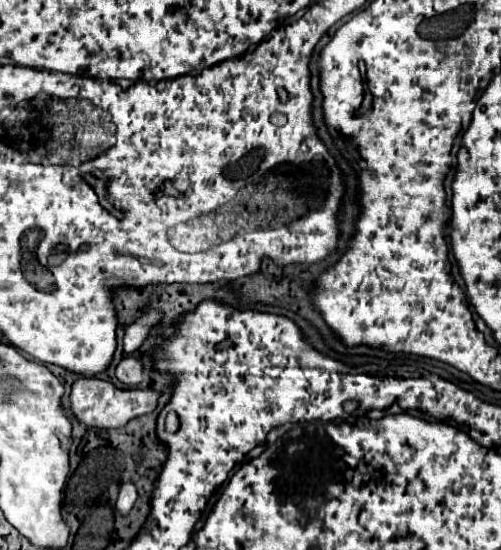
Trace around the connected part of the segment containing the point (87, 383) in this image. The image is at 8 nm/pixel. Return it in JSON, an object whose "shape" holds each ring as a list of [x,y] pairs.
{"shape":[[[98,378],[76,380],[74,386],[72,386],[72,394],[70,394],[74,416],[82,424],[96,426],[96,428],[120,428],[128,420],[152,412],[158,406],[158,398],[160,398],[160,392],[156,392],[152,388],[148,388],[148,390],[140,390],[140,388],[118,390],[114,384],[98,380]]]}

